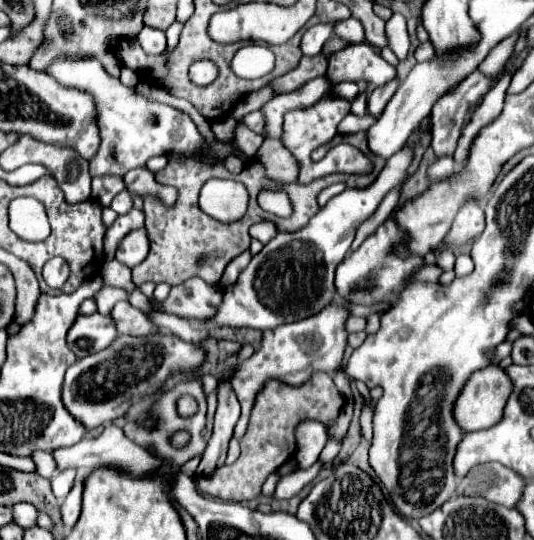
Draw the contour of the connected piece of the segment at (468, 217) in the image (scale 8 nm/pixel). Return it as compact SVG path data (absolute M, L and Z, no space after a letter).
M468 199L454 217L450 233L446 235L446 245L464 243L468 239L478 237L482 231L484 231L484 211L478 201Z

